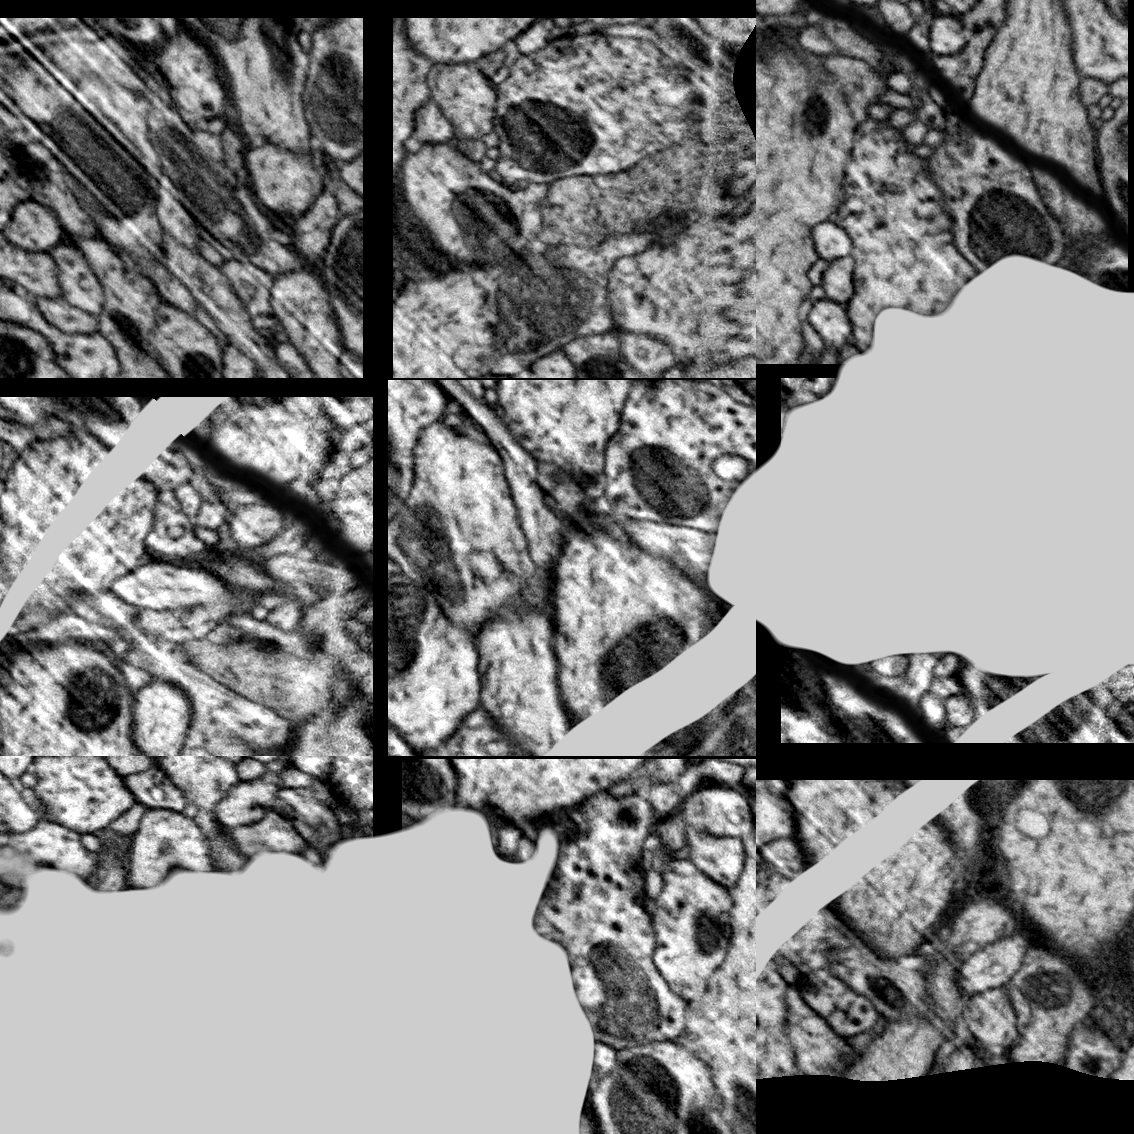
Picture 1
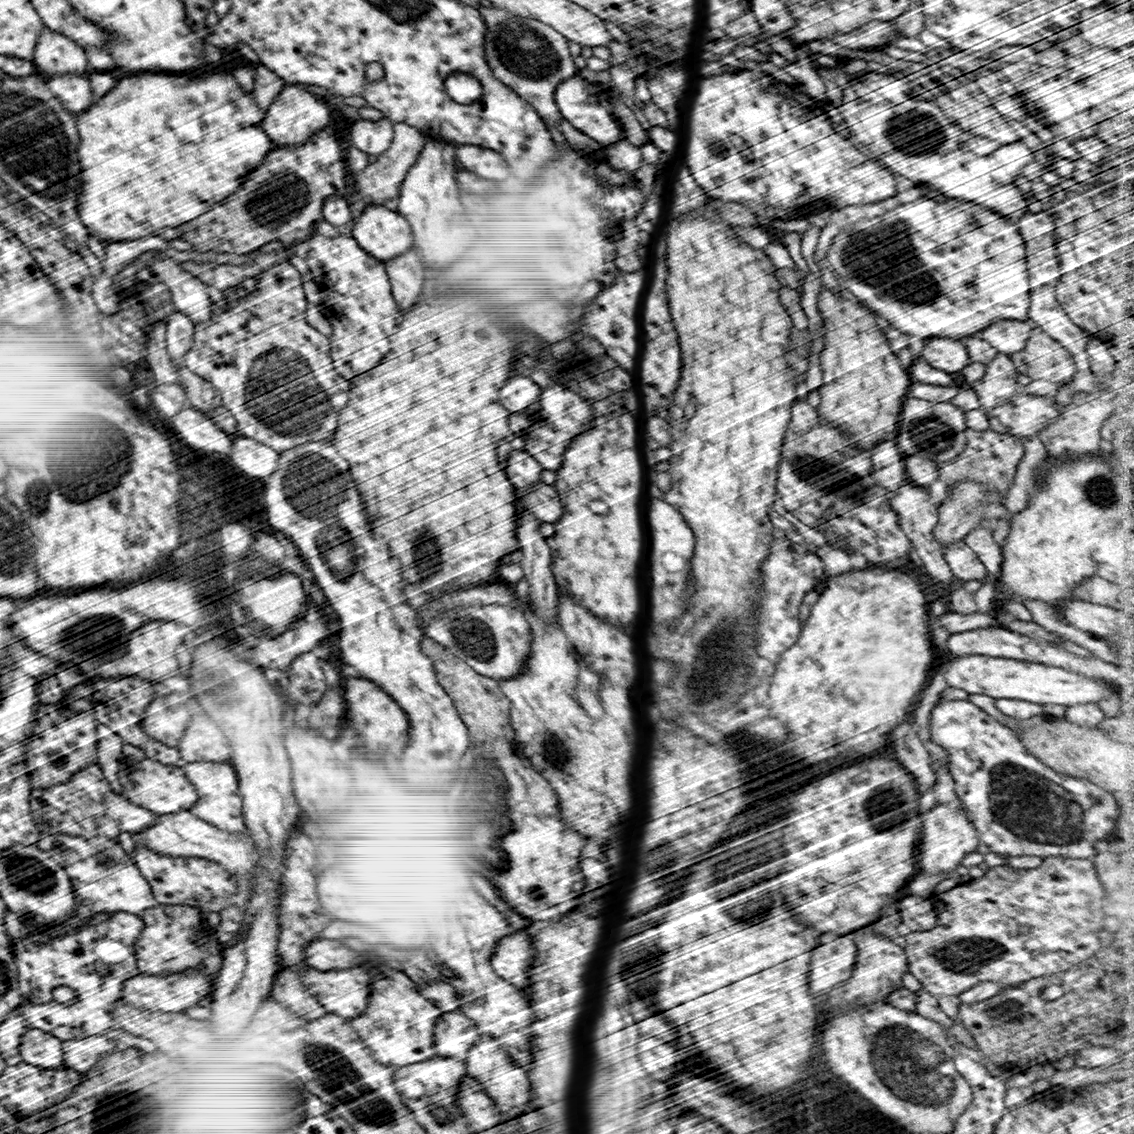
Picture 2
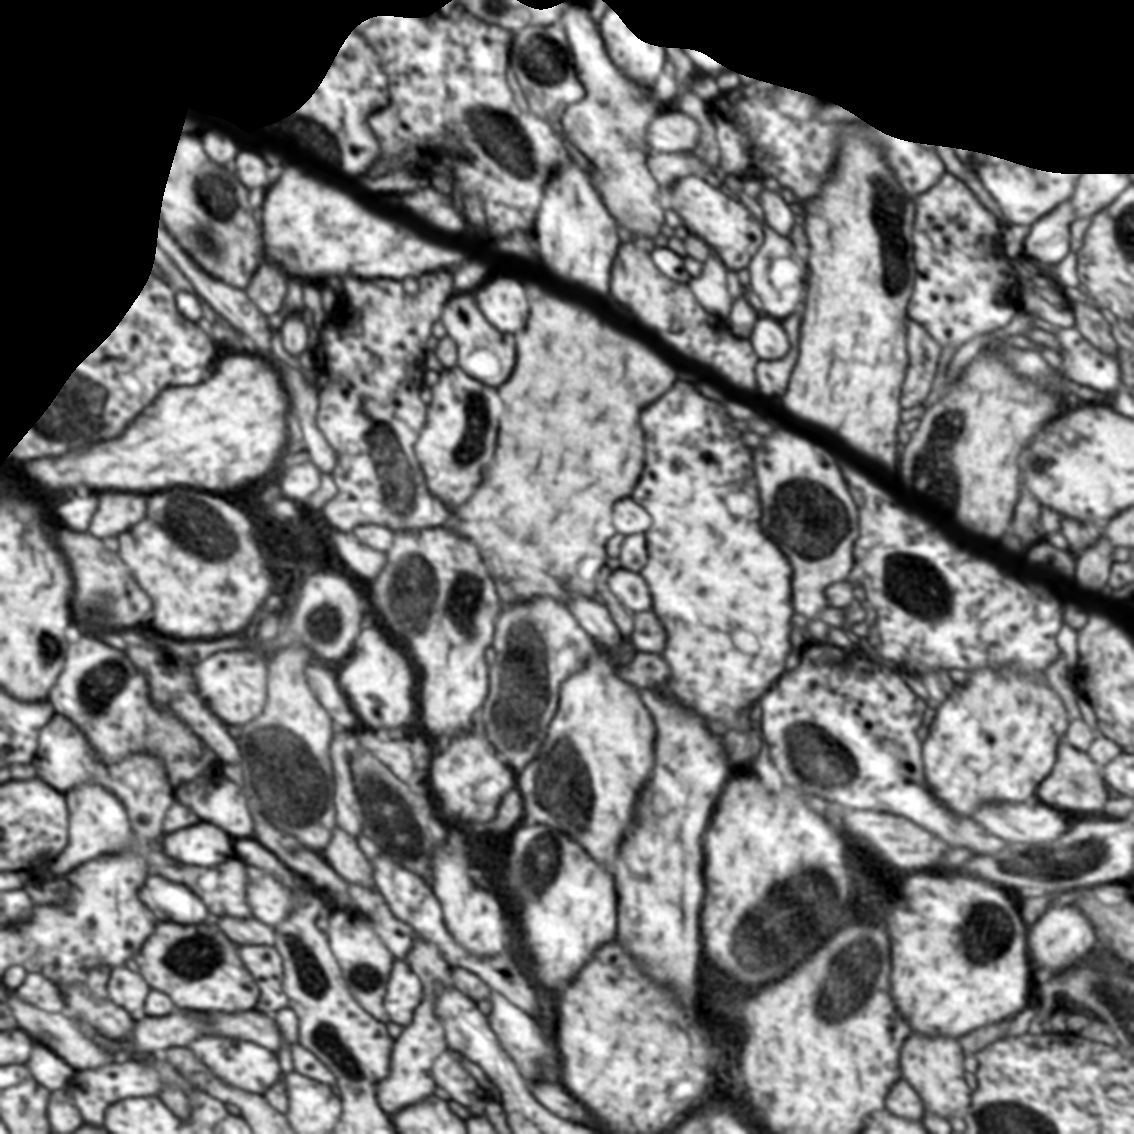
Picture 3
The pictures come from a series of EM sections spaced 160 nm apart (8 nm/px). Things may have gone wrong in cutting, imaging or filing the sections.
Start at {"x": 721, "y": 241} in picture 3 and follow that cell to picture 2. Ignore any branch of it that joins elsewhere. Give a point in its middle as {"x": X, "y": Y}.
{"x": 535, "y": 1}

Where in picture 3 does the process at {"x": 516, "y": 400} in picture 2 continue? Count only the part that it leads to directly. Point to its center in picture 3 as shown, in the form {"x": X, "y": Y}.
{"x": 630, "y": 518}

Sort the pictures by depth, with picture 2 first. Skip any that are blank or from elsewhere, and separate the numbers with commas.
2, 1, 3

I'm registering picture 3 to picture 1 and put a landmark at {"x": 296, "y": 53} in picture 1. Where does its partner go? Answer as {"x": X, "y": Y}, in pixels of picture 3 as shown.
{"x": 482, "y": 674}

